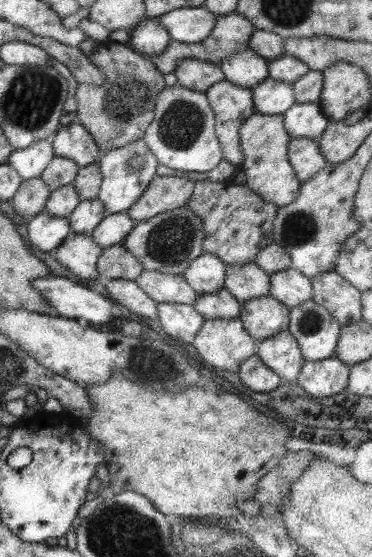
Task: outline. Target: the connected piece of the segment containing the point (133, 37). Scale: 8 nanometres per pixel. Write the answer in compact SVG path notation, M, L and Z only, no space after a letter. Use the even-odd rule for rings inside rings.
M146 17L131 31L127 43L132 51L146 58L160 54L171 41L169 34L155 19Z

